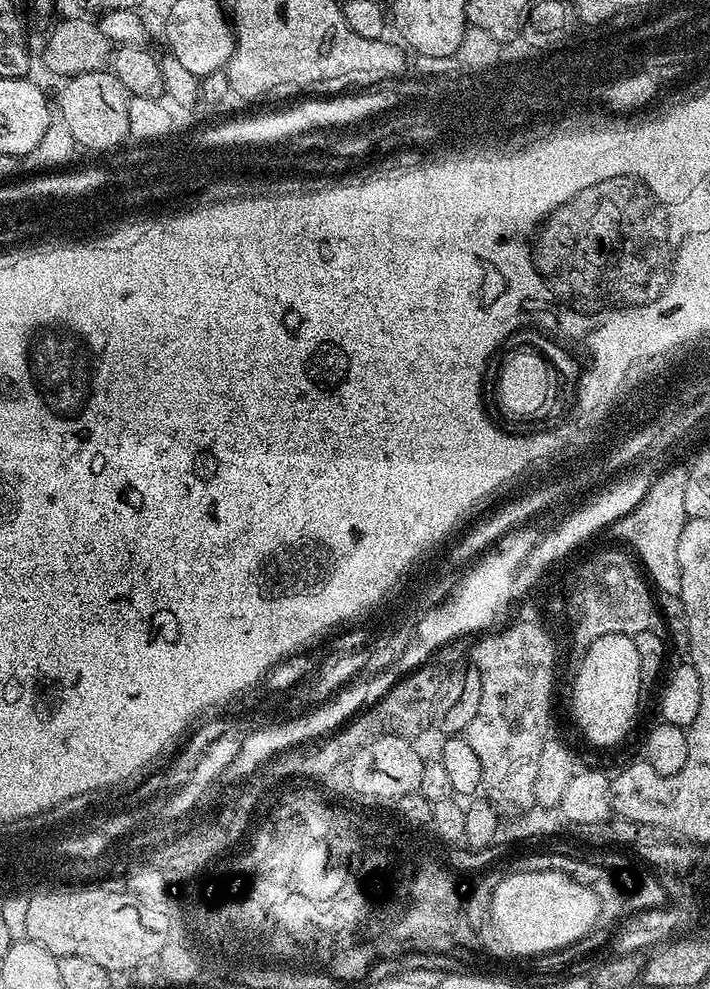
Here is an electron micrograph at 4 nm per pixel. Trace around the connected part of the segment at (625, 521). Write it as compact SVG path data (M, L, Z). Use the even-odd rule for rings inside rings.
M687 467L668 468L660 477L653 479L649 492L632 512L610 527L611 534L636 551L635 559L642 565L647 579L664 592L679 593L682 574L678 570L678 538L682 538L684 524L688 520L685 505Z

